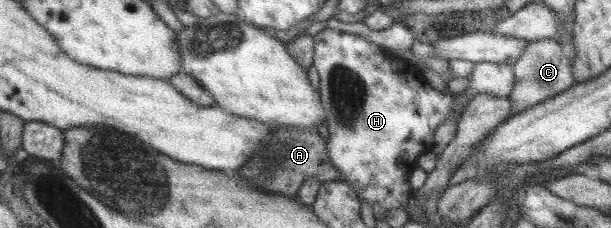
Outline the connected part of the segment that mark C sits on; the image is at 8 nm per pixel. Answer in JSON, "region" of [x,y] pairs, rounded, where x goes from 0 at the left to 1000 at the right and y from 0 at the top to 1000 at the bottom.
{"region":[[[905,171],[866,180],[846,263],[836,285],[841,325],[841,373],[833,408],[836,500],[840,504],[866,465],[902,430],[939,364],[935,316],[935,263],[921,241],[918,197]]]}

